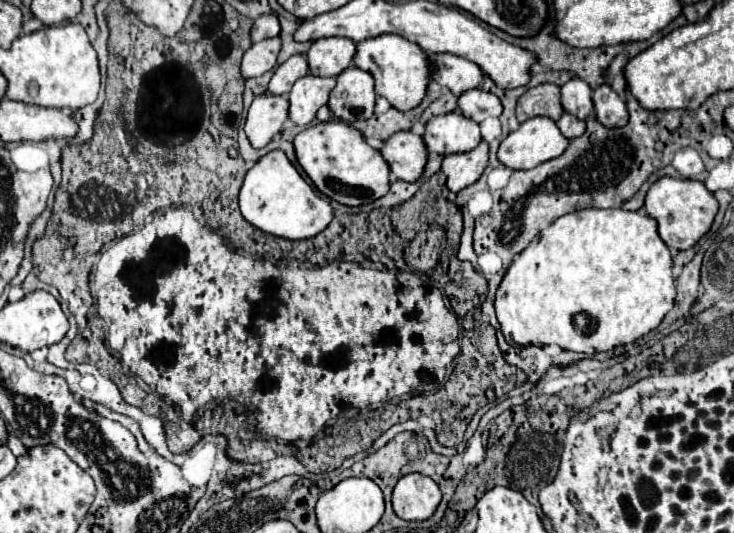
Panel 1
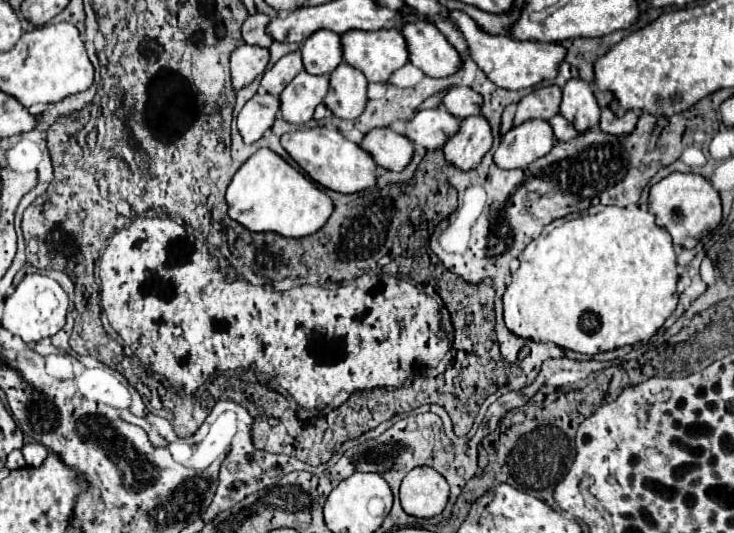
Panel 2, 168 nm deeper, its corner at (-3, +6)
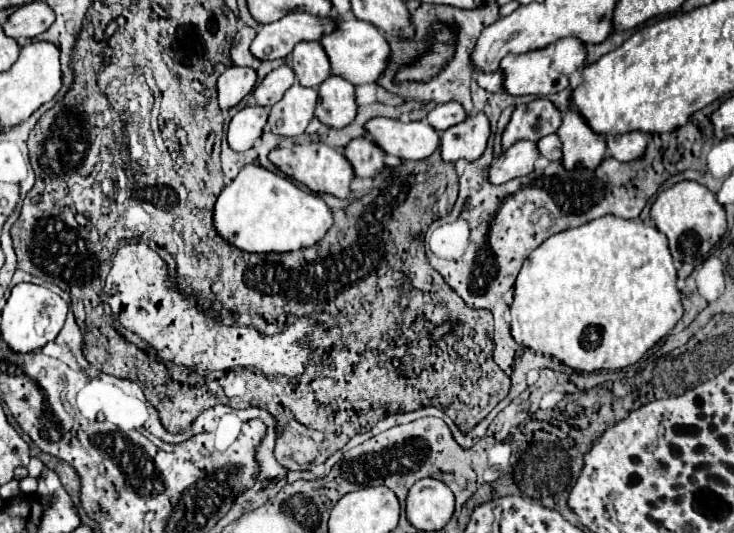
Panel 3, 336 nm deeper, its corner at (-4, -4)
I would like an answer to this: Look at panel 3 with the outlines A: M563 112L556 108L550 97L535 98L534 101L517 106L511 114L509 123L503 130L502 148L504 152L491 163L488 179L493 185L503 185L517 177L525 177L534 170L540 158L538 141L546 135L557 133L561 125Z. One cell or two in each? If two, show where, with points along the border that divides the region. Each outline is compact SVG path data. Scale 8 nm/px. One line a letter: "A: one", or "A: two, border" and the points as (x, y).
A: two, border (537, 142), (521, 138), (504, 150)

